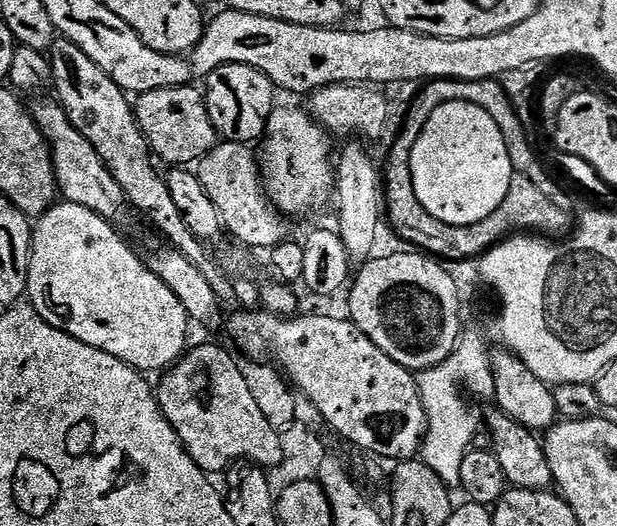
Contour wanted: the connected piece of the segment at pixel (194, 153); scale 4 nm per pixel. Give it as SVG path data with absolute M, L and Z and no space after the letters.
M194 84L182 85L181 87L165 87L161 91L145 91L134 98L133 108L135 110L135 118L139 121L139 126L145 135L148 145L151 147L152 154L160 162L163 160L164 166L194 166L210 149L215 148L217 144L217 134L213 123L209 119L207 98L204 90L202 88L195 88Z

